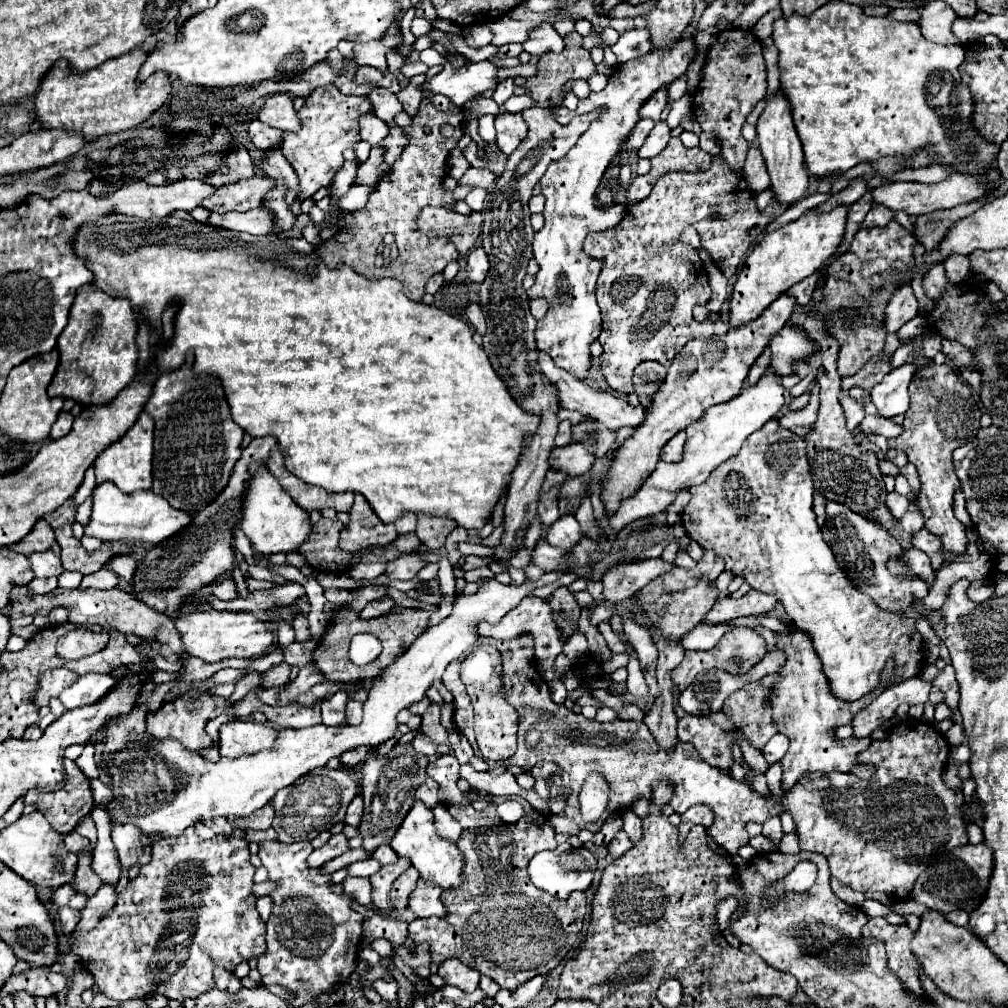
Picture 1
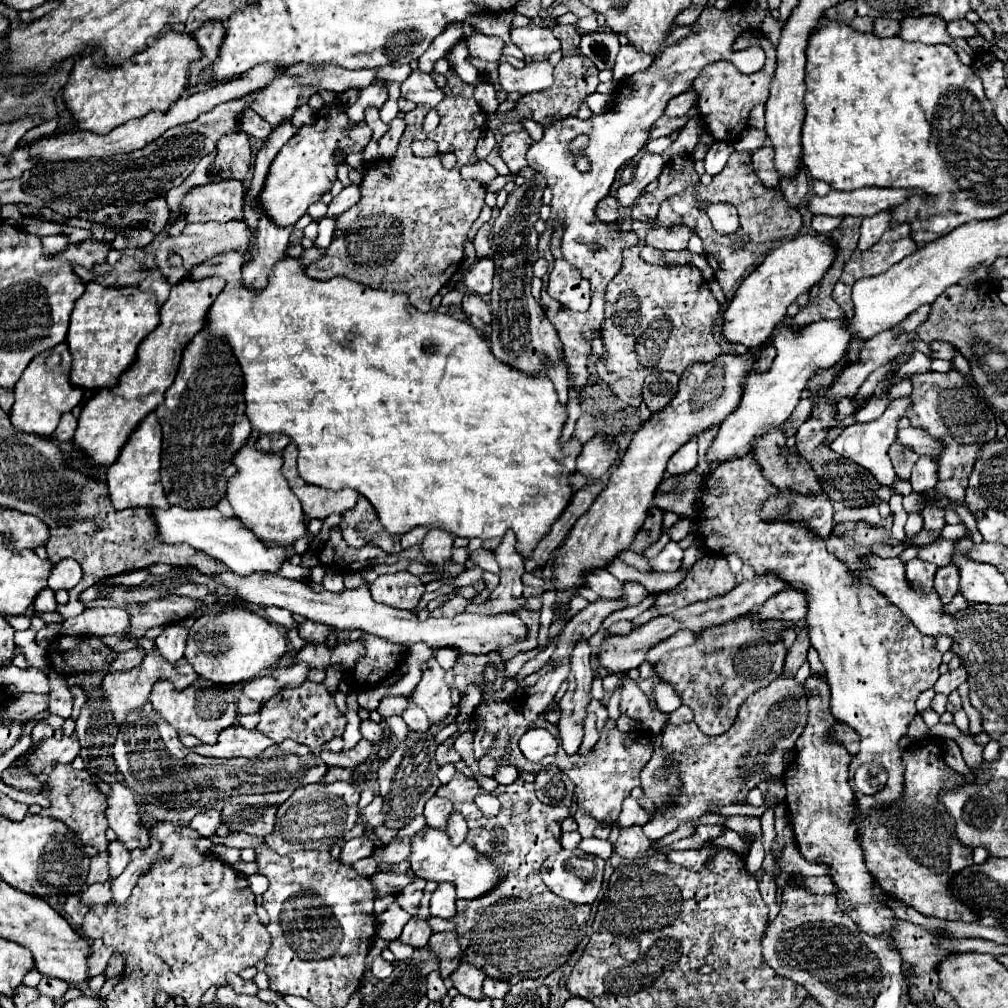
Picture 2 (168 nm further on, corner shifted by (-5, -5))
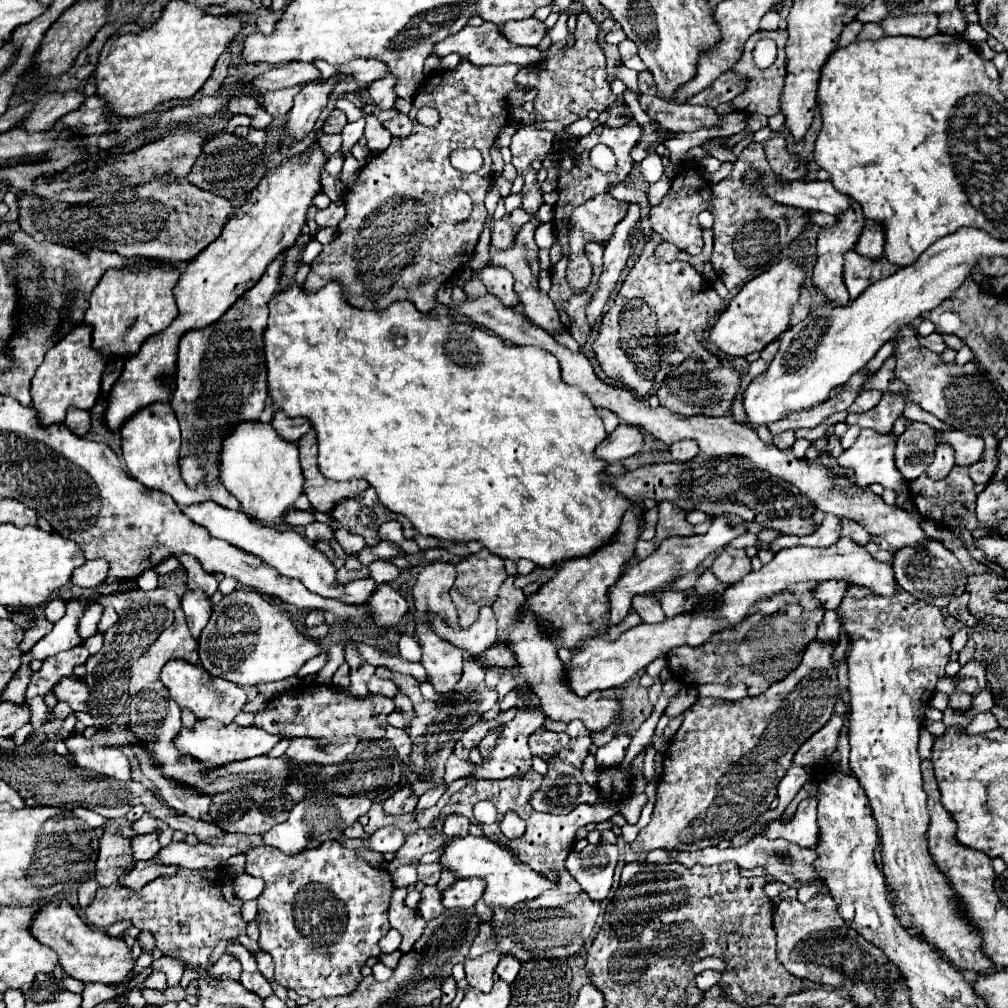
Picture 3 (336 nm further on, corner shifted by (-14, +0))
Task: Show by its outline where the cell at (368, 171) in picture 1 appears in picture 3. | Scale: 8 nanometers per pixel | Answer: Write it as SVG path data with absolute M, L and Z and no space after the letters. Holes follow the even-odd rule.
M332 202L326 210L318 210L316 212L316 224L320 228L330 226L330 228L338 228L340 220L346 216L346 204L344 202Z

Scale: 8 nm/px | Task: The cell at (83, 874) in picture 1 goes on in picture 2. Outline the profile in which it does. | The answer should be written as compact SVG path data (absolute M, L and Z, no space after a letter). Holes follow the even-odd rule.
M107 851L97 853L95 857L91 857L91 869L87 875L87 885L93 883L103 883L109 879L109 865L107 865Z

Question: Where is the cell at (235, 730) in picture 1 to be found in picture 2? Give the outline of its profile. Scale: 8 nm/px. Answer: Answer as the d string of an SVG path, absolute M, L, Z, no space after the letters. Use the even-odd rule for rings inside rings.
M241 725L227 727L227 731L219 733L219 739L215 745L200 742L193 751L201 756L231 759L236 757L259 757L273 741L259 733L257 729L249 731Z

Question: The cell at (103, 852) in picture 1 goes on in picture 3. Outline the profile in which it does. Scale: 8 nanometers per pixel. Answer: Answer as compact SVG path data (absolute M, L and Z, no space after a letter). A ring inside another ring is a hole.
M156 834L132 836L130 842L132 842L132 856L136 860L150 860L160 850L160 844L158 844L158 836Z

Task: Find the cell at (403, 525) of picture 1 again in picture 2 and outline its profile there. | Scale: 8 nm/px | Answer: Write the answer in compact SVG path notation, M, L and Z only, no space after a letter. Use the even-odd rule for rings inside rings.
M415 529L415 531L409 531L405 537L401 537L401 545L403 549L409 549L413 545L419 545L427 535L427 529Z

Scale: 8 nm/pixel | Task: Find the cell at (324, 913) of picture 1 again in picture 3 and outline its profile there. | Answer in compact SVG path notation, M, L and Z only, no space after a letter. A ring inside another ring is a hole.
M338 840L322 842L316 848L308 848L292 856L272 846L252 848L246 852L246 874L260 876L266 882L264 892L258 896L258 944L274 958L274 980L284 988L294 990L298 996L308 996L310 1000L352 994L364 978L360 968L370 956L380 954L378 942L390 930L388 904L394 892L392 876L384 868L370 866Z

